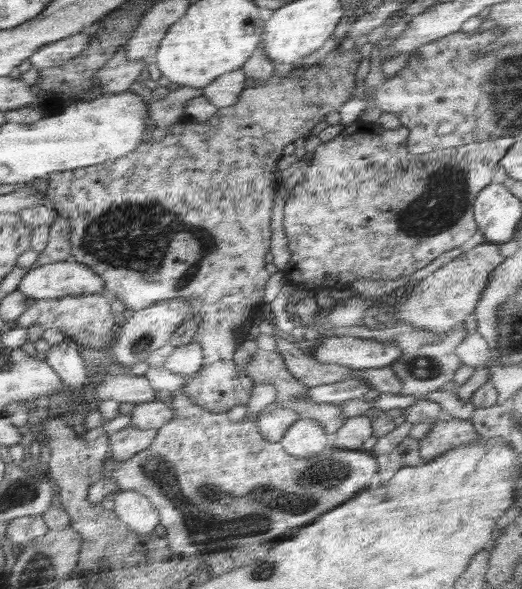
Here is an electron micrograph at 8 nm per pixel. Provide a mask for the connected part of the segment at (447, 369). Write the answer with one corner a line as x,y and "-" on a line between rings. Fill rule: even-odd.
459,325
453,328
445,339
402,355
390,366
396,376
402,380
402,390
398,395
421,397
431,392
440,391
445,384
453,379
454,373
463,367
462,361
455,355
455,350
468,335
466,327

